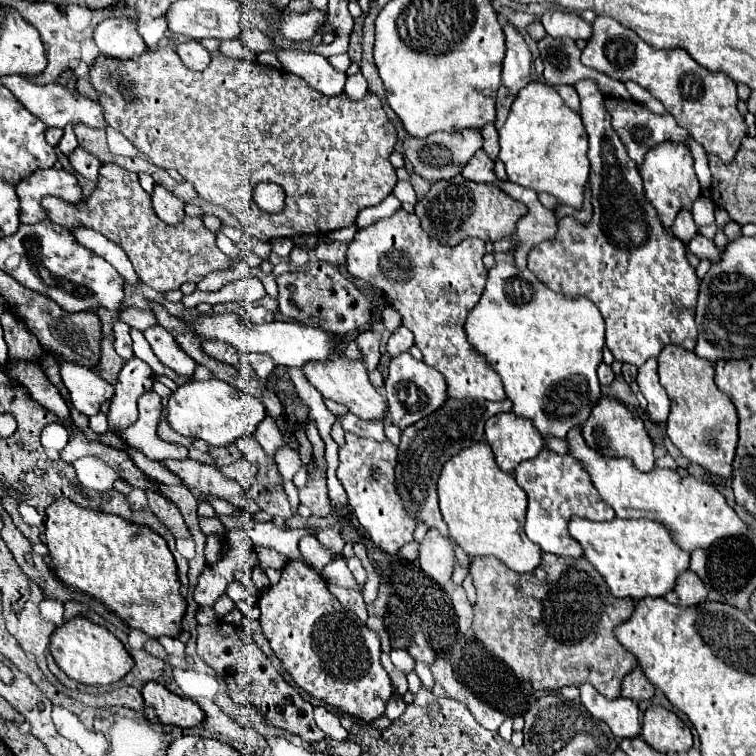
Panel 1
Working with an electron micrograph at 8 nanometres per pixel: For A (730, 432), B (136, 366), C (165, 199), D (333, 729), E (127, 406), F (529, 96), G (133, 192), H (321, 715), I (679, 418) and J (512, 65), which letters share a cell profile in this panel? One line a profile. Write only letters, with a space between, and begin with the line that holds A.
A I
B E
C
D H
F
G
J

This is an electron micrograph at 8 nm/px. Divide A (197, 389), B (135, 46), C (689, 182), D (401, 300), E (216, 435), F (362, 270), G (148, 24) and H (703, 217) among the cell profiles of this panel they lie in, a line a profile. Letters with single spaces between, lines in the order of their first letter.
A E
B
C
D F
G
H

